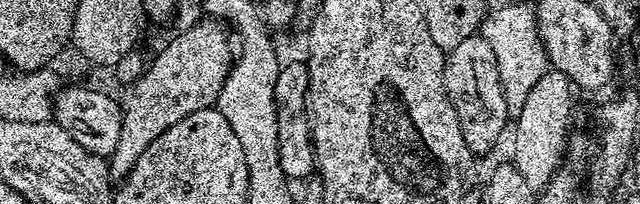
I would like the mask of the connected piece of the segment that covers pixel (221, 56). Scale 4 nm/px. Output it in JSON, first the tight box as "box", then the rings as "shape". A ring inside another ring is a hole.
{"box":[110,20,234,180],"shape":[[[200,20],[195,26],[181,29],[177,38],[172,38],[160,50],[160,55],[147,65],[142,75],[131,85],[133,94],[129,96],[128,103],[123,103],[124,119],[122,120],[122,136],[118,140],[118,148],[110,156],[110,174],[113,179],[123,180],[134,168],[136,161],[146,148],[166,128],[178,124],[186,116],[199,110],[215,107],[220,101],[220,93],[228,79],[228,72],[234,65],[234,42],[228,39],[229,31],[225,23],[219,20]]]}

